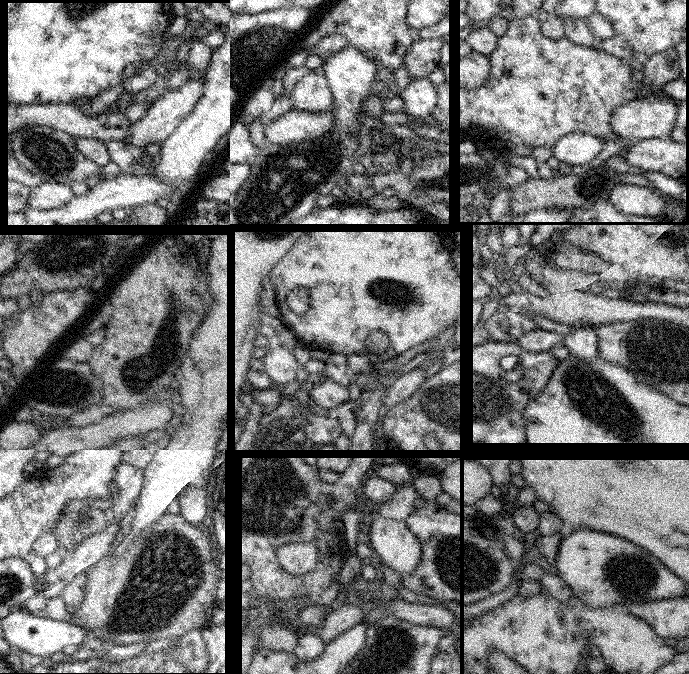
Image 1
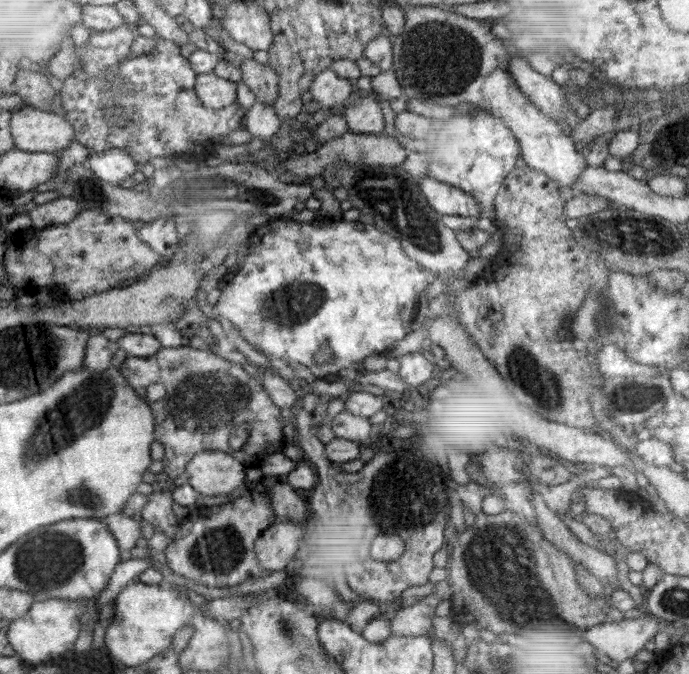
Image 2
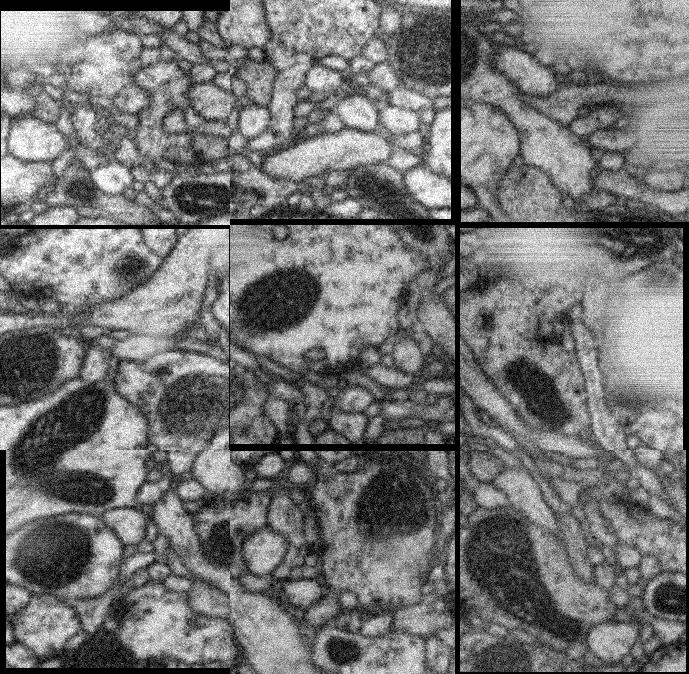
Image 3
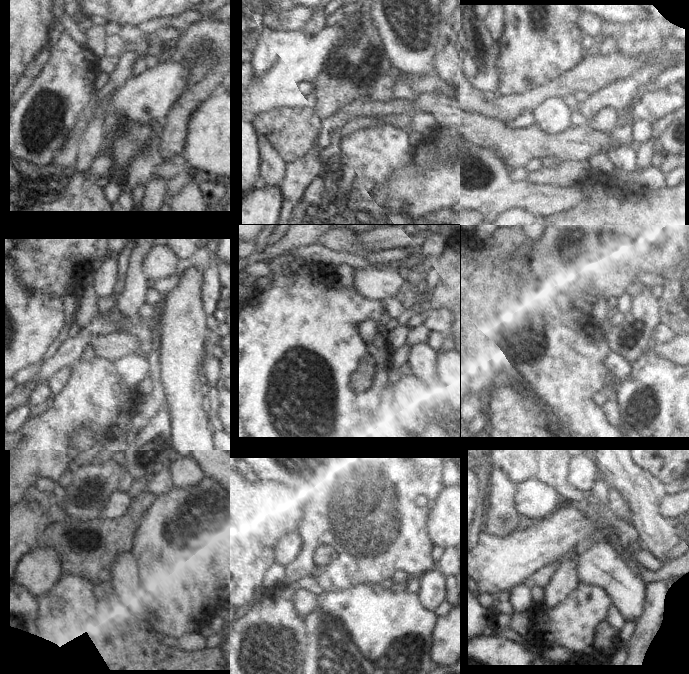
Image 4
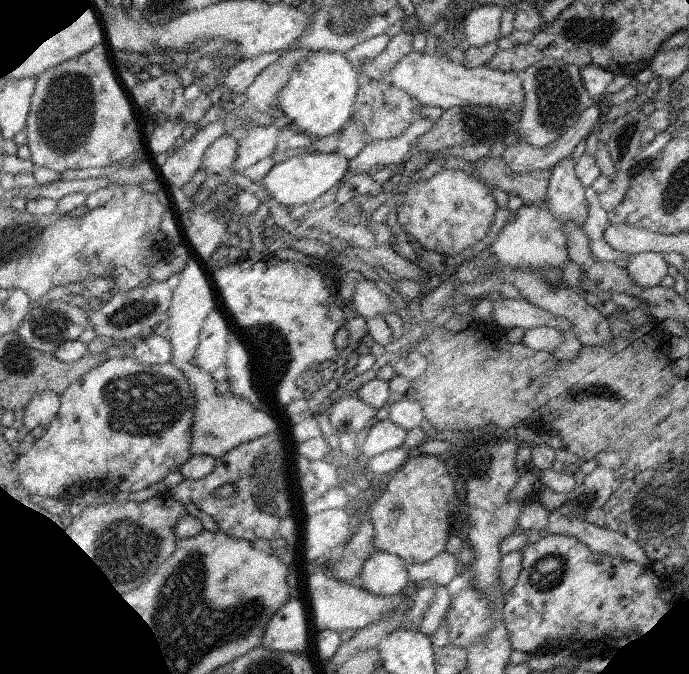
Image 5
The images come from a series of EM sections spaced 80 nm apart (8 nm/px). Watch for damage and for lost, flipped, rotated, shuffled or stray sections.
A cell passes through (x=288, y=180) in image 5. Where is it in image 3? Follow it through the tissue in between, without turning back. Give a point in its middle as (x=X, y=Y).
(x=432, y=189)

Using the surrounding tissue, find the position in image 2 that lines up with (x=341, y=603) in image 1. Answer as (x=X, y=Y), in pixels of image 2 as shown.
(x=341, y=592)

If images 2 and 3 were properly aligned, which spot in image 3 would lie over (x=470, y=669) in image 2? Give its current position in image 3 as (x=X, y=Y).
(x=467, y=667)

